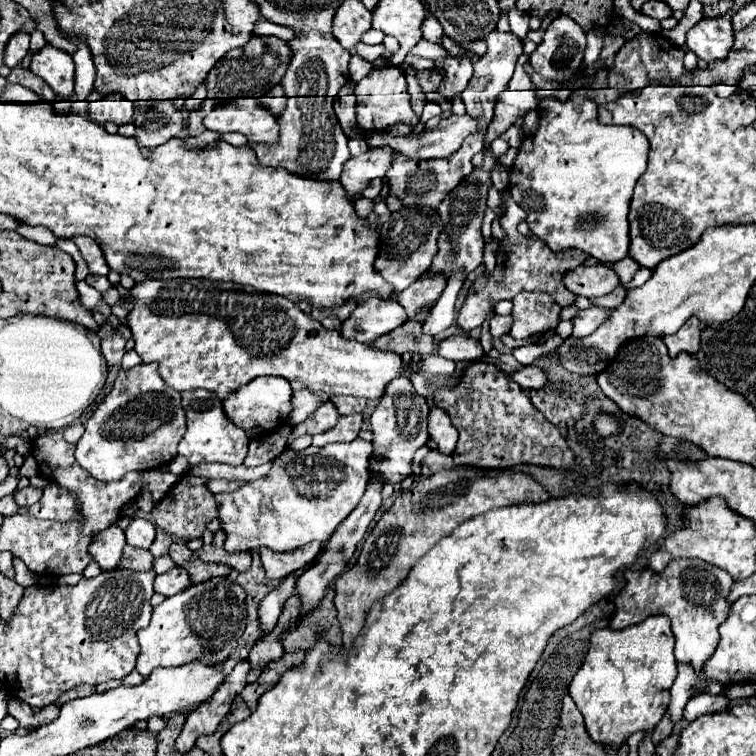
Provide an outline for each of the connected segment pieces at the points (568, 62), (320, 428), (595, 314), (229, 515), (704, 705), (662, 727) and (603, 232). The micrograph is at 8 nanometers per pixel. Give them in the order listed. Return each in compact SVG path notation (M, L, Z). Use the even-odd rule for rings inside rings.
M558 15L546 29L542 43L530 55L530 65L544 79L564 83L564 81L570 81L572 77L578 77L582 73L584 49L586 49L586 31L574 19L568 19L568 15Z
M330 401L322 403L322 405L314 411L314 415L310 415L304 423L300 423L300 425L296 425L296 427L292 429L292 433L290 433L290 437L288 437L288 445L290 445L296 437L300 437L300 435L306 435L306 433L316 435L316 433L324 433L324 431L332 429L332 427L336 425L338 417L340 417L340 415L338 415L336 407L334 407Z
M588 307L578 311L576 317L572 317L572 325L574 325L572 337L588 337L594 329L598 329L604 323L608 315L610 309L598 309L598 307Z
M360 437L350 443L330 443L324 447L306 447L302 451L284 449L274 461L272 469L256 481L244 483L234 491L218 493L218 521L222 531L226 533L224 549L228 553L238 551L254 551L258 547L270 547L272 551L294 551L310 541L326 543L336 527L352 513L352 509L362 499L368 485L368 455L372 453L372 445Z
M700 693L700 695L694 695L686 707L684 707L684 719L686 721L694 721L698 719L700 715L706 715L706 713L718 713L722 709L728 707L728 699L724 695L708 695L708 693Z
M666 713L664 719L656 725L656 729L654 729L654 733L652 733L654 743L660 743L662 739L666 739L666 737L672 733L672 727L674 727L674 723L672 723L672 719L668 719L668 713Z
M586 89L572 91L566 103L544 99L540 107L540 127L522 141L514 167L510 169L510 195L528 213L530 231L548 243L552 251L580 249L602 263L614 263L628 255L628 207L638 177L646 171L650 143L646 135L634 127L602 125L598 121L598 105L586 99Z

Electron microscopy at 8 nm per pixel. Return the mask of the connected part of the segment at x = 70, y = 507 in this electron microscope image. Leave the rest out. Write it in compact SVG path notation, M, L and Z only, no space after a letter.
M50 483L44 489L42 499L30 507L30 513L34 517L42 517L42 519L54 519L54 521L72 521L72 519L80 519L80 509L76 503L76 495L72 495L72 491Z

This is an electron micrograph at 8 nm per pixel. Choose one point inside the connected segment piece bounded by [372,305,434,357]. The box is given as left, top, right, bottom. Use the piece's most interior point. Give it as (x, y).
(409, 337)

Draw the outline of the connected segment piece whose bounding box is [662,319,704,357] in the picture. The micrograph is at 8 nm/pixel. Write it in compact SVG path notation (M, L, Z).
M688 319L680 331L676 331L674 335L664 337L662 341L668 347L668 355L676 357L682 351L686 351L690 355L696 355L696 351L700 349L702 329L704 329L704 325L698 323L698 319Z

